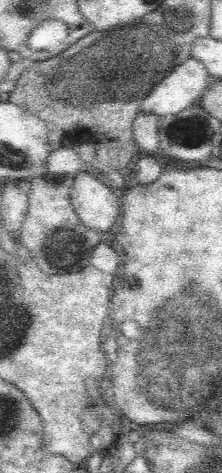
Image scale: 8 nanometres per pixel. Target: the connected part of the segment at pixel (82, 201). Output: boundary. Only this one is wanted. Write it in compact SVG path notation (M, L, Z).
M89 167L79 172L70 190L70 201L79 220L93 230L109 230L111 224L118 224L119 196L114 188L100 182Z

